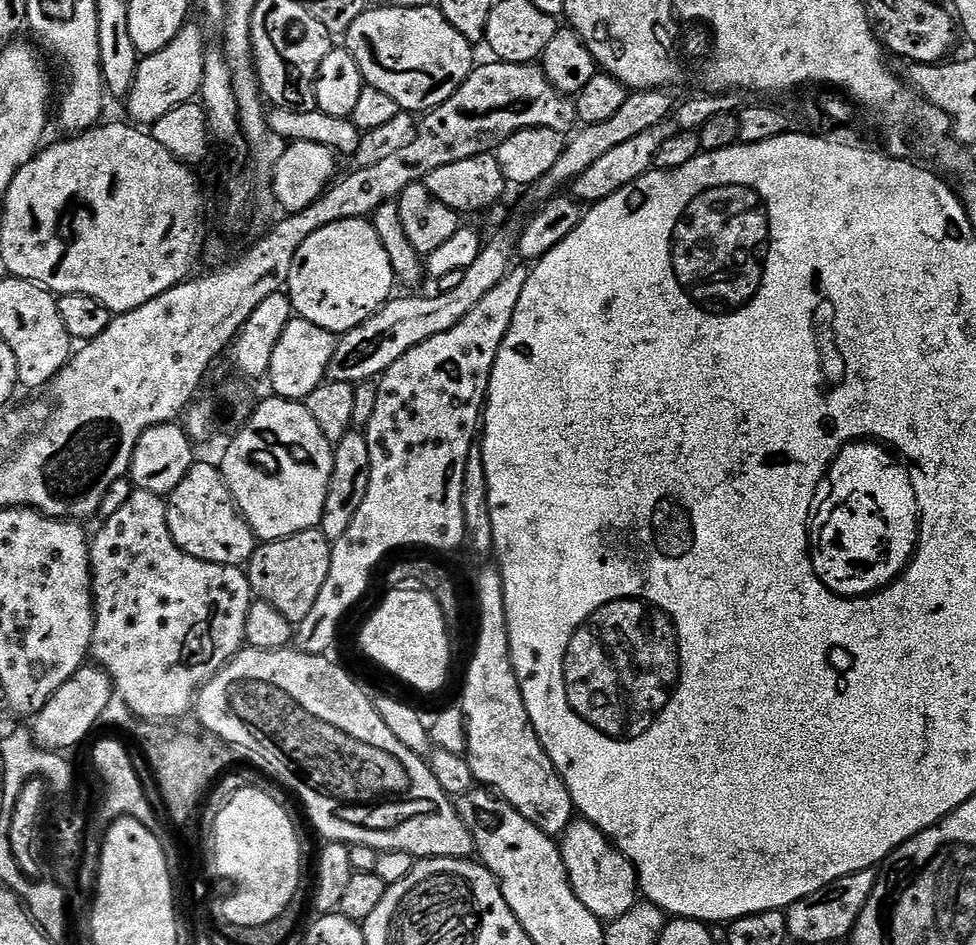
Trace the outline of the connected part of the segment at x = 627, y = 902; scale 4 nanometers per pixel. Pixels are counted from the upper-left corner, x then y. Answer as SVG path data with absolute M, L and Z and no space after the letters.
M583 818L573 819L566 831L559 837L558 847L568 871L570 886L578 902L582 902L582 906L586 906L590 914L594 914L602 922L611 922L627 914L636 905L638 902L636 867L616 849L616 845L604 835L602 829L595 828L590 821Z

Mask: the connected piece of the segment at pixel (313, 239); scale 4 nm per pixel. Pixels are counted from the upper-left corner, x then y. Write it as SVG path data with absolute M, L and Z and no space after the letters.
M364 218L339 220L322 226L298 246L290 266L286 294L299 319L314 322L322 330L343 334L366 322L389 300L398 279L374 226Z

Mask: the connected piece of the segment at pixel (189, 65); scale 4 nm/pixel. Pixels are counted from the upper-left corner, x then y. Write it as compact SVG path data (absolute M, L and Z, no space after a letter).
M189 22L176 35L174 42L170 42L170 46L141 59L140 65L136 67L132 88L126 97L128 112L137 125L151 126L158 118L162 118L162 114L170 114L174 106L182 106L199 97L203 82L205 41L206 36L200 33L199 26Z

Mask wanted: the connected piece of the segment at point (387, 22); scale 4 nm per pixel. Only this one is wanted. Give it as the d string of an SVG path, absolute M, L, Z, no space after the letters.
M428 4L421 8L369 7L348 28L346 47L358 62L365 85L382 90L394 98L397 109L413 114L427 114L446 102L474 67L473 45L446 22L439 7Z

